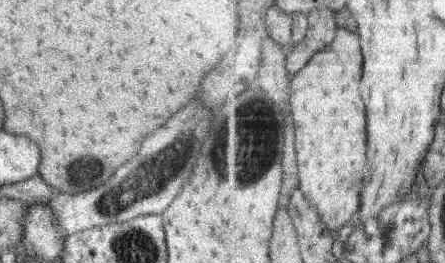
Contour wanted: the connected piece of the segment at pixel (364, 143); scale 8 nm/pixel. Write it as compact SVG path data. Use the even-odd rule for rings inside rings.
M339 28L339 36L327 49L319 52L307 67L297 72L292 81L295 87L293 95L293 115L299 127L299 163L303 187L300 188L313 199L319 207L325 223L335 231L347 223L356 223L363 209L363 191L365 169L369 165L369 117L367 103L361 91L366 74L366 55L361 34Z

